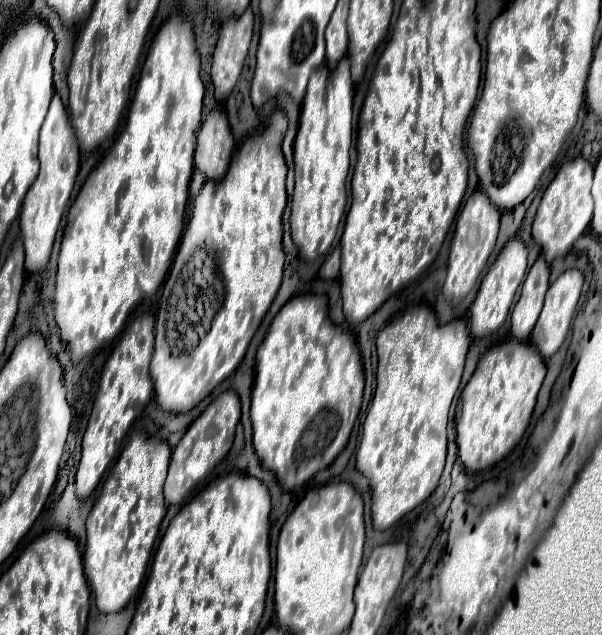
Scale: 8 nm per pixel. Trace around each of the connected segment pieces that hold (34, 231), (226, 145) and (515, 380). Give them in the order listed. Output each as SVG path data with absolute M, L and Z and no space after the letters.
M55 94L39 134L39 174L23 200L21 218L19 218L21 236L25 244L25 270L29 272L37 272L45 268L49 262L55 234L59 230L61 214L69 202L69 196L77 178L77 170L79 170L77 140L73 138L73 128L69 126L69 114L61 98Z
M221 108L211 110L197 134L195 168L201 170L209 180L221 180L227 172L233 144L227 114Z
M503 342L481 356L471 380L461 392L455 418L457 454L467 470L485 470L503 460L519 444L529 426L543 378L545 362L531 342Z

